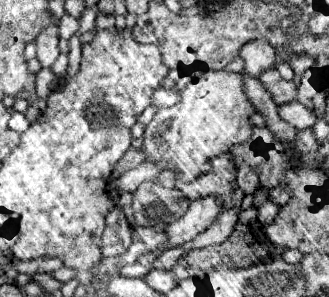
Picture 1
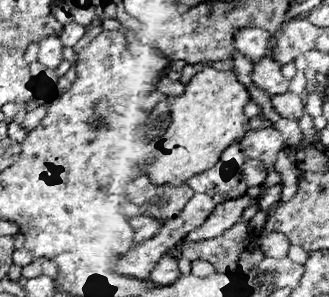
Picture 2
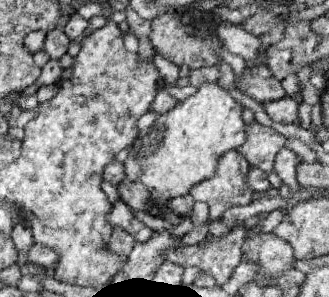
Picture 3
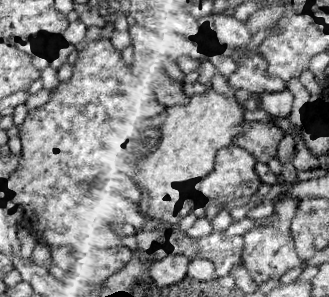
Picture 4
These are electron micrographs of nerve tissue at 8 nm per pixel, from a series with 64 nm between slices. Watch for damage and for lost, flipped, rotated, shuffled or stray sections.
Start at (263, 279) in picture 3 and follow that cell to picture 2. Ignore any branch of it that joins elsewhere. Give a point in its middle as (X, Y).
(273, 244)

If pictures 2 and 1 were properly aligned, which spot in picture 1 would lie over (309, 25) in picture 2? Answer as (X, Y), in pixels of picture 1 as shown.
(308, 33)

